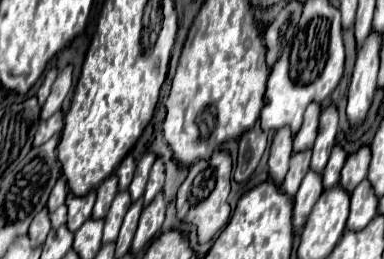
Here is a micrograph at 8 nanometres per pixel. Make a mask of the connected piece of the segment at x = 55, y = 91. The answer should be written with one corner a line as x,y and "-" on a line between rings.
65,67
63,71
59,71
59,75
57,75
57,79
53,83
51,95
49,95
47,103
41,109
41,119
43,121
47,121
53,113
61,111
61,105
63,105
67,93
71,91
71,85
73,85
73,69
71,67

